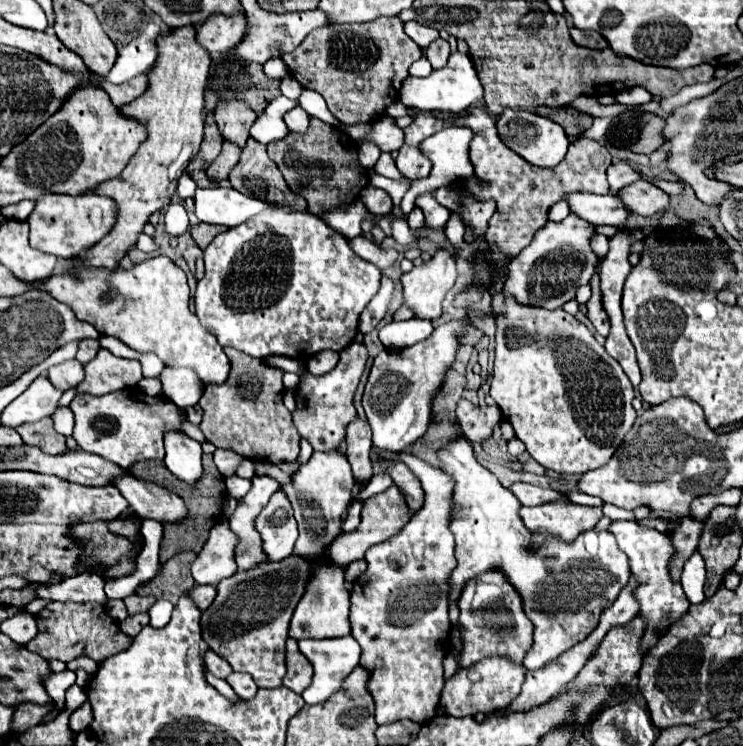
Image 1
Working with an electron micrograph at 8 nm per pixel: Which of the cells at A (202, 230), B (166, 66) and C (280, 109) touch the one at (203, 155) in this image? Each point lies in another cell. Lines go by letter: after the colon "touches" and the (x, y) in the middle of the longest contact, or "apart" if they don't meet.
A: apart
B: touches (199, 145)
C: apart

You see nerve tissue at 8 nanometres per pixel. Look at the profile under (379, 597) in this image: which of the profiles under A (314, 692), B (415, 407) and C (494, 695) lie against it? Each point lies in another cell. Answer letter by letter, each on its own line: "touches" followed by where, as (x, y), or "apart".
A: touches (359, 646)
B: touches (391, 451)
C: touches (441, 693)

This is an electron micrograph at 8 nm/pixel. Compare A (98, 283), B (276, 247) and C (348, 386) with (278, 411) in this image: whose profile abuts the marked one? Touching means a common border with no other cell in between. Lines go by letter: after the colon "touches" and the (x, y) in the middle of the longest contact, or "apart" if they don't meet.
A: touches (229, 371)
B: touches (244, 352)
C: touches (294, 425)

